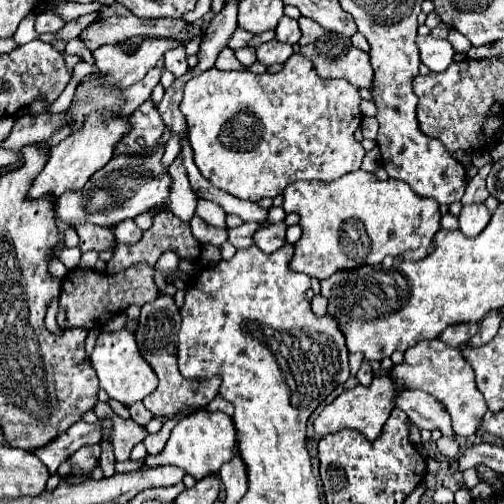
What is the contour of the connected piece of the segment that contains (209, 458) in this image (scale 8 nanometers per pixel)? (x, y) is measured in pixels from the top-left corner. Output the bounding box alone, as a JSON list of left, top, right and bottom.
[143,410,234,480]

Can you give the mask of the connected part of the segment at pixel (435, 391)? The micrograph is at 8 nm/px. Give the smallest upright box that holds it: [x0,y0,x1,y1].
[392,338,488,438]

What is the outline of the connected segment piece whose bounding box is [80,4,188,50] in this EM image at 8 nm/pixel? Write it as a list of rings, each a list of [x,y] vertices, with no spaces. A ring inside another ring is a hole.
[[[112,4],[110,8],[100,12],[100,22],[88,26],[80,38],[84,40],[88,50],[96,50],[98,46],[112,42],[120,44],[128,38],[142,36],[142,38],[176,38],[180,32],[188,28],[184,20],[174,18],[138,18],[130,14],[124,6]]]

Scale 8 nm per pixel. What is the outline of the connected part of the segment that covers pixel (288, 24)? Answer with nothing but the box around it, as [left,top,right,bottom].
[276,16,300,44]

